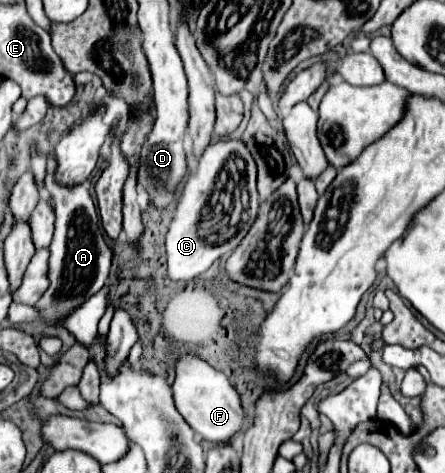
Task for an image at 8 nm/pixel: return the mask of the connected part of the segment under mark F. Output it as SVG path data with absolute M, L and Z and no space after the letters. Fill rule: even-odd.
M182 355L176 363L176 379L172 383L172 391L176 409L204 441L228 445L232 437L244 429L246 413L238 391L230 385L222 371L216 371L204 359L196 355Z

